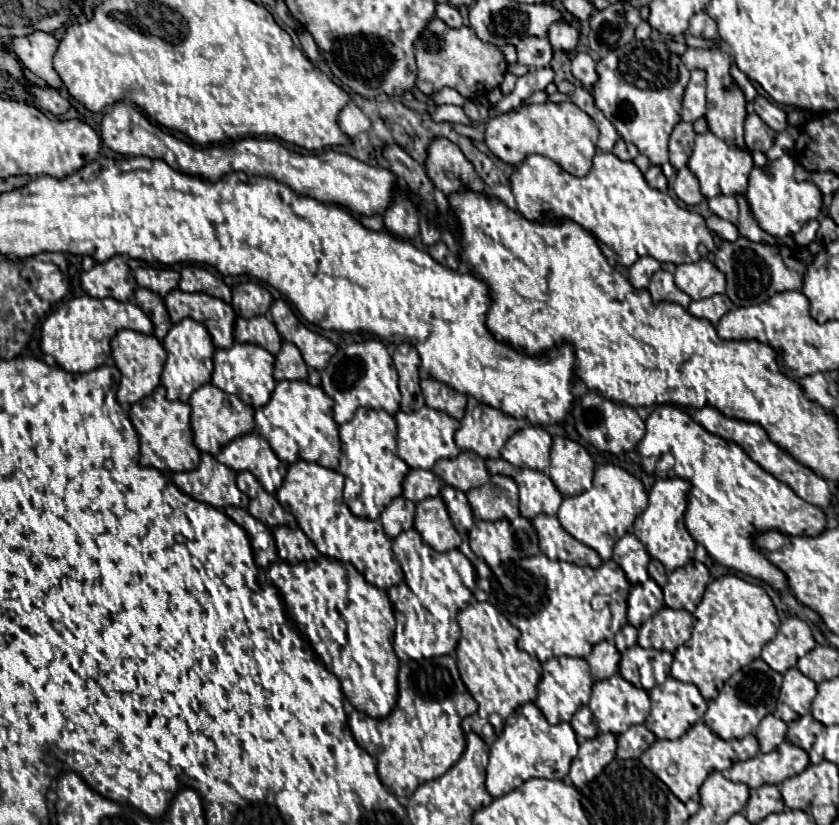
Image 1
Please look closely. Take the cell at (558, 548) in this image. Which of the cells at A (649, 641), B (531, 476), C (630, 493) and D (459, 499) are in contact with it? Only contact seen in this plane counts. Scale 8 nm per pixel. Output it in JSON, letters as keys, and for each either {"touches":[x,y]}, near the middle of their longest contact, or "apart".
{"A":"apart","B":{"touches":[544,513]},"C":{"touches":[578,539]},"D":"apart"}

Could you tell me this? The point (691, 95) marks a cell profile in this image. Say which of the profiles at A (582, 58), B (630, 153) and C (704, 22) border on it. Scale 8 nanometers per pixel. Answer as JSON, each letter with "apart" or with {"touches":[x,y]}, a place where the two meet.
{"A":"apart","B":"apart","C":"apart"}

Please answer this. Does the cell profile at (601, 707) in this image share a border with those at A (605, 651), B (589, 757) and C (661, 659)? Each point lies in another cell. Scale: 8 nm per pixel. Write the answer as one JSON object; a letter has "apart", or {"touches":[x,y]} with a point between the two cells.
{"A":{"touches":[606,677]},"B":{"touches":[610,732]},"C":{"touches":[624,678]}}

